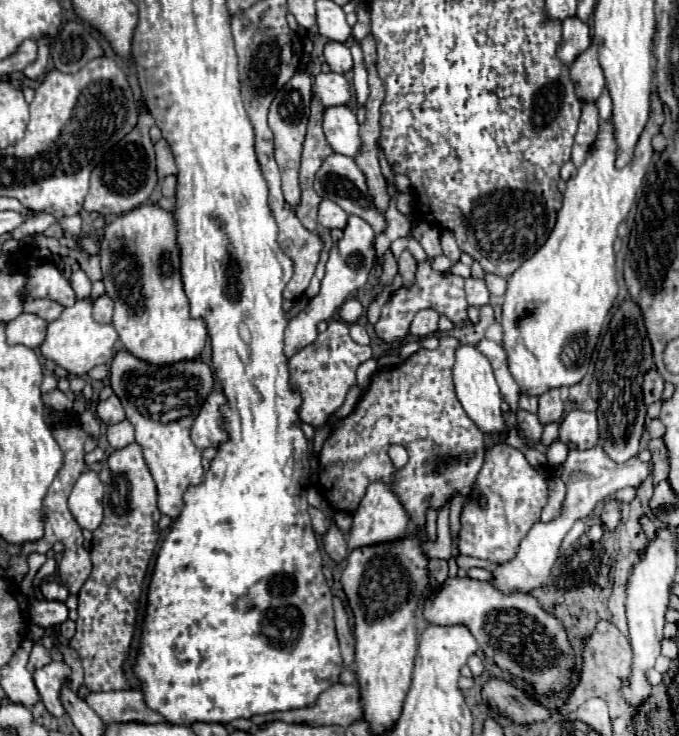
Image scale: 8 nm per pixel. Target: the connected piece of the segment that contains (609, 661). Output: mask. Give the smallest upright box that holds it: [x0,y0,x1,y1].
[565,621,633,719]

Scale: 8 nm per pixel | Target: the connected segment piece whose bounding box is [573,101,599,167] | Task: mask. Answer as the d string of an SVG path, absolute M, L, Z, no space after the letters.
M583 103L583 111L581 111L581 119L579 119L579 129L575 135L575 145L573 145L573 163L579 167L583 163L583 159L587 157L591 143L595 141L599 129L599 113L595 103Z

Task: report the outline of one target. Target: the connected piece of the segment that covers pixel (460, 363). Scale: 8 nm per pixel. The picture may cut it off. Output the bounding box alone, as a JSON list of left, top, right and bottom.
[453,343,505,433]

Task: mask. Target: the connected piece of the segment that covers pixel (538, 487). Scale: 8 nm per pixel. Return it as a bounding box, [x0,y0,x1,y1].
[457,443,549,563]

